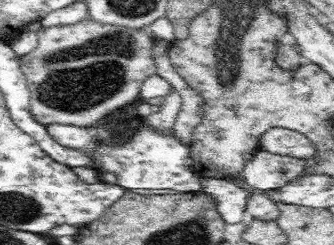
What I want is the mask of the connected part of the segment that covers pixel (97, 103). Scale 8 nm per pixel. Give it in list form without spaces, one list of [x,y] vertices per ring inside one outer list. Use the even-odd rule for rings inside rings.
[[[90,17],[72,24],[41,26],[37,30],[37,46],[20,57],[20,66],[30,90],[30,111],[42,125],[69,124],[92,128],[101,124],[102,118],[112,118],[116,110],[132,106],[141,99],[142,83],[157,72],[153,62],[155,38],[146,28],[102,23]]]

